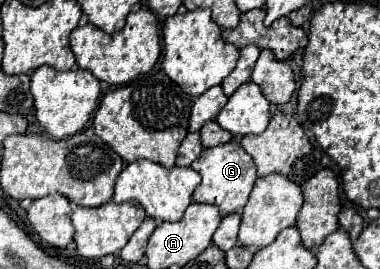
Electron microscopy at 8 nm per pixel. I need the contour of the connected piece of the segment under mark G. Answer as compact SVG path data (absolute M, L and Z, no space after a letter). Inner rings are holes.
M234 139L230 143L204 149L202 155L190 167L194 171L198 171L202 177L202 183L194 191L194 201L218 205L222 215L230 215L230 213L236 213L238 209L242 209L248 201L248 195L250 195L256 179L258 179L252 157Z

